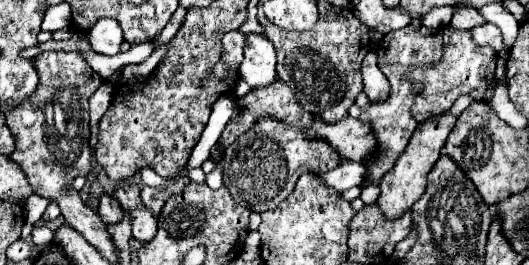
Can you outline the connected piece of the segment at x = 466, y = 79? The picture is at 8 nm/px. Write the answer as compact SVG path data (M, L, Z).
M444 28L442 58L436 64L416 64L408 72L408 80L418 88L412 104L412 116L416 118L416 122L424 122L430 116L446 112L454 104L454 100L462 94L472 94L476 102L486 102L494 88L492 78L494 66L496 66L494 48L474 44L468 30Z

